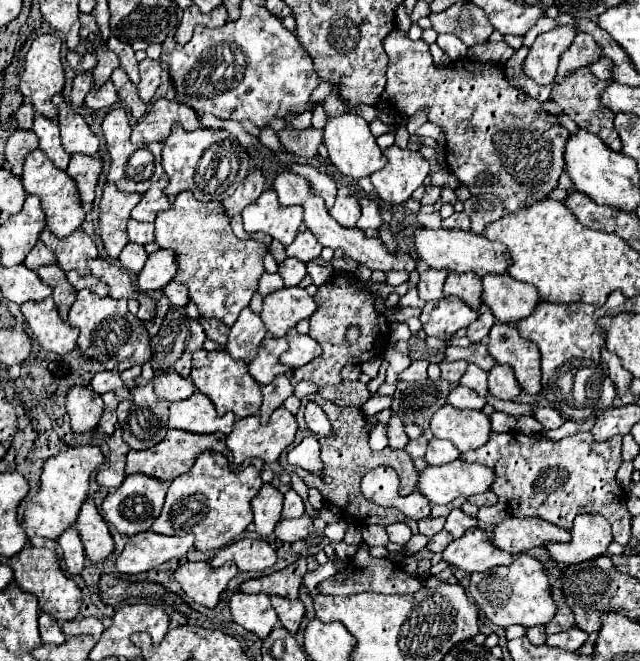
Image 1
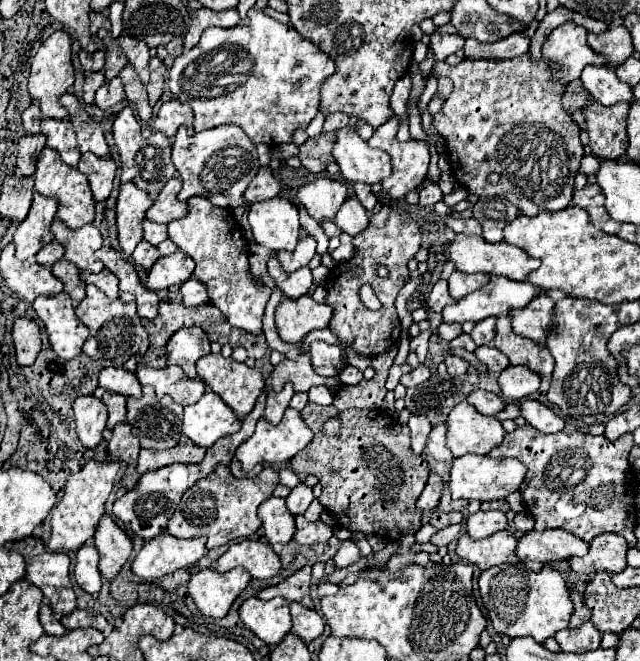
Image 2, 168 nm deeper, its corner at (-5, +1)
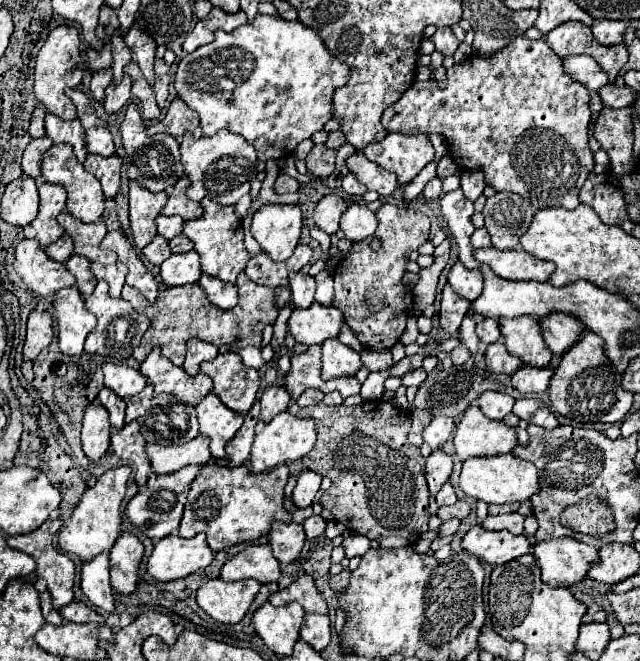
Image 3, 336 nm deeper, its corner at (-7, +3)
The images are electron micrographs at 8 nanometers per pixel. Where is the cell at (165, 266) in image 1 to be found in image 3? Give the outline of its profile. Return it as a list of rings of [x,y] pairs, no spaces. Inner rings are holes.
[[[196,251],[170,255],[160,265],[160,277],[170,287],[196,283],[200,279],[200,275],[202,275],[202,271],[200,271],[200,259],[198,259]]]

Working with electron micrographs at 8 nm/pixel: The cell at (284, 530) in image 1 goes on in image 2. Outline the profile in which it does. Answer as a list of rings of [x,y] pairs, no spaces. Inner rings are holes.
[[[296,515],[296,535],[294,541],[300,545],[314,545],[314,543],[326,543],[332,537],[332,529],[324,521],[310,523],[304,519],[304,515]]]

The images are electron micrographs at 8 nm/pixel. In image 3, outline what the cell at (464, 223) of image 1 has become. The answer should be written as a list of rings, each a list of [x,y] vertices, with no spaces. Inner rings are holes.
[[[484,227],[476,229],[470,237],[470,243],[472,247],[490,247],[490,237],[488,237],[488,231]]]

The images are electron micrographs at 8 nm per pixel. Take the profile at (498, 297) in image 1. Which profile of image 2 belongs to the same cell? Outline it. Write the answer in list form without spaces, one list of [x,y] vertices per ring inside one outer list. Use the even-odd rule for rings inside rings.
[[[540,295],[526,309],[518,309],[510,317],[516,333],[534,339],[536,343],[546,343],[554,319],[554,301],[548,295]]]

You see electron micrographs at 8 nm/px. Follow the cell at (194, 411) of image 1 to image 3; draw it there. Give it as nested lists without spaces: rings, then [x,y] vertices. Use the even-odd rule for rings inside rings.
[[[208,393],[198,405],[200,433],[210,439],[212,457],[224,457],[224,445],[234,437],[234,433],[244,423],[244,415],[228,409],[218,395]]]

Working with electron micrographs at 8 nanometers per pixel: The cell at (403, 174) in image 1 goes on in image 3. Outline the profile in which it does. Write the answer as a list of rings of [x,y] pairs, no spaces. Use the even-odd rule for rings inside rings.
[[[388,133],[382,141],[370,143],[364,149],[364,155],[396,173],[398,183],[406,185],[424,169],[428,161],[432,161],[434,147],[426,135]]]

